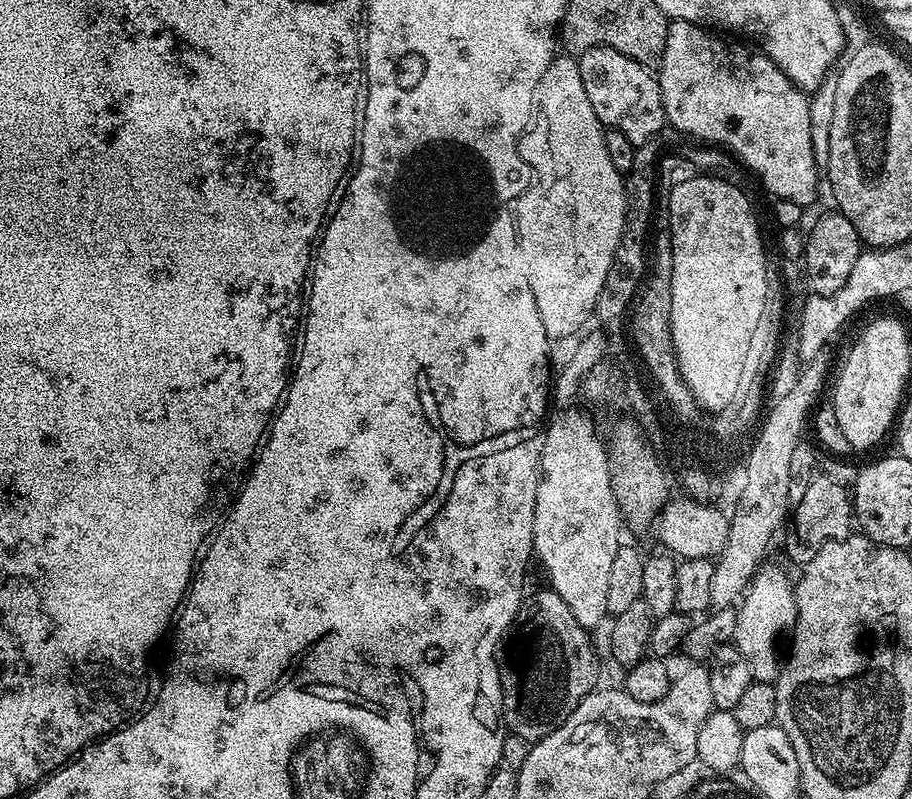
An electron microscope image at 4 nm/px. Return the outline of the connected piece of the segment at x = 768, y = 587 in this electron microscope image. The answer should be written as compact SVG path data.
M770 564L761 567L756 577L742 593L737 607L737 628L734 637L736 649L750 662L753 680L775 681L782 667L781 657L776 657L776 639L780 631L791 630L796 624L796 594L793 581L780 568Z

